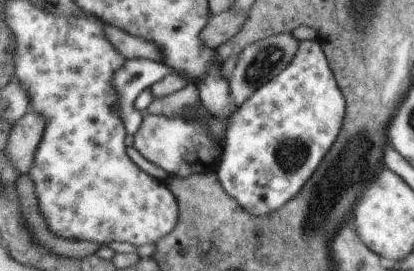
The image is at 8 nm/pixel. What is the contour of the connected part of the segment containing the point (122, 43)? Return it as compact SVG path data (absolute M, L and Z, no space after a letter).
M110 24L105 27L105 35L126 60L144 58L163 63L163 48L159 48L156 42L133 36Z

